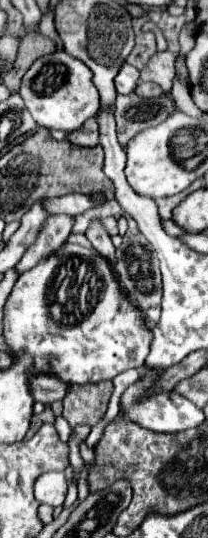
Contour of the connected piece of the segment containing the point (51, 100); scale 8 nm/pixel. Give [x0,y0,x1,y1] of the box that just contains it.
[20,51,100,133]

